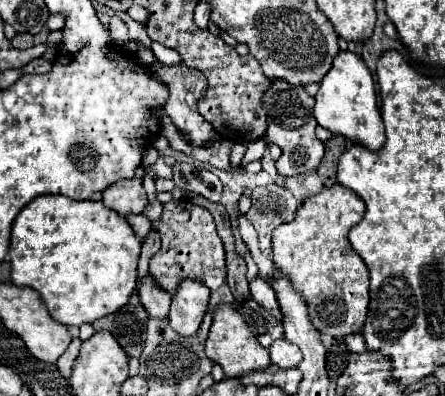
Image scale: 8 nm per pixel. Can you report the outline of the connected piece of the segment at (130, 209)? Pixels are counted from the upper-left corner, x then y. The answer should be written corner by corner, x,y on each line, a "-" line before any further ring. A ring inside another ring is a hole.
139,178
131,180
119,180
117,184
111,184
103,192
103,204
123,216
129,214
141,214
147,206
147,194
143,190
143,184

